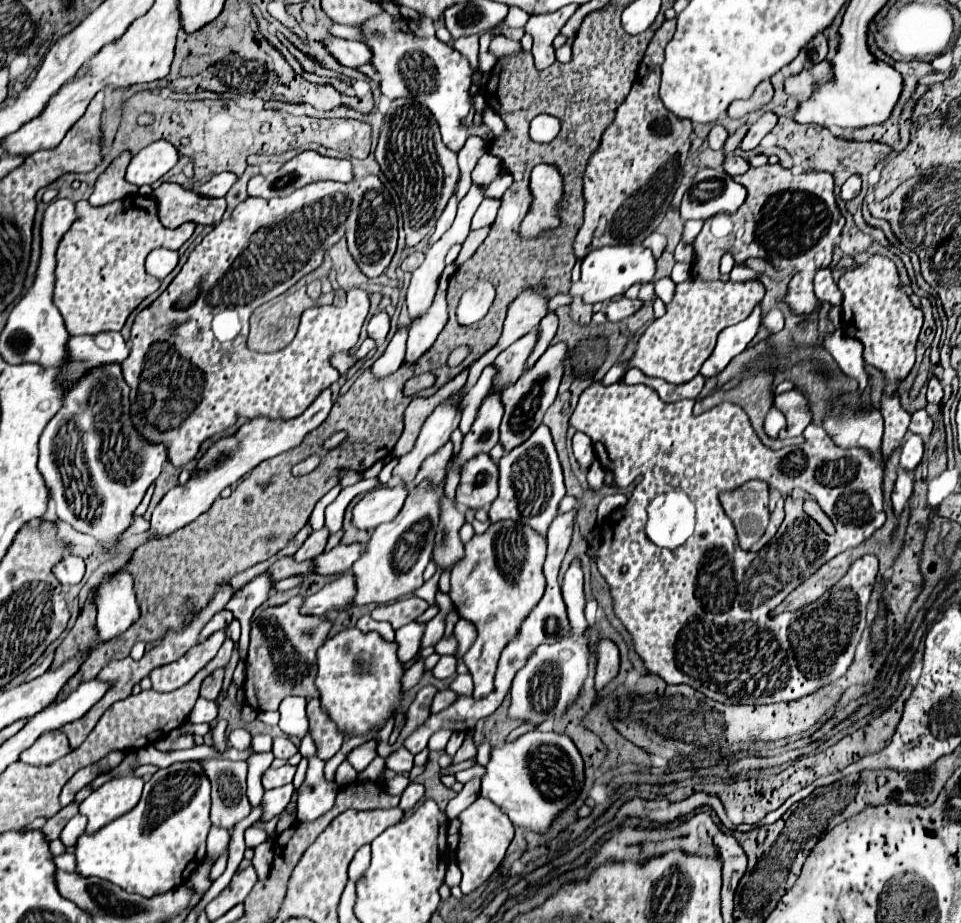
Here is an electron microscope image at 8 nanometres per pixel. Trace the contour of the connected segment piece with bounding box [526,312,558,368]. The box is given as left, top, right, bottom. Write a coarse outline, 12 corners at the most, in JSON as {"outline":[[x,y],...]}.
{"outline":[[554,312],[538,324],[538,340],[526,360],[526,368],[532,368],[536,360],[550,346],[558,318]]}

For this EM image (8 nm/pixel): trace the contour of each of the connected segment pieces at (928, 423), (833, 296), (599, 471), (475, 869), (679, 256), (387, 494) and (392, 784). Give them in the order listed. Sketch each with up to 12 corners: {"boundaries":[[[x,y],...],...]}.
{"boundaries":[[[926,410],[910,416],[908,430],[932,430],[932,418]],[[830,268],[814,276],[814,294],[820,302],[840,306],[842,292]],[[598,460],[588,468],[588,484],[598,490],[604,482],[604,468]],[[478,796],[458,816],[460,890],[492,876],[514,826]],[[684,242],[676,246],[676,262],[692,262],[694,250]],[[404,482],[374,488],[354,506],[360,530],[390,522],[408,496]],[[403,775],[384,782],[390,795],[401,795],[409,785]]]}

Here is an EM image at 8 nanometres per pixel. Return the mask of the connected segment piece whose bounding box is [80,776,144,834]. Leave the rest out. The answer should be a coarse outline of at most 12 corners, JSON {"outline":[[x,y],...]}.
{"outline":[[142,778],[108,780],[82,804],[86,832],[130,812]]}

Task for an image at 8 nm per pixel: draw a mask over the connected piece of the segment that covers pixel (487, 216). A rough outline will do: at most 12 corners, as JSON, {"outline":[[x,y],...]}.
{"outline":[[482,200],[472,218],[472,230],[490,226],[500,202]]}

